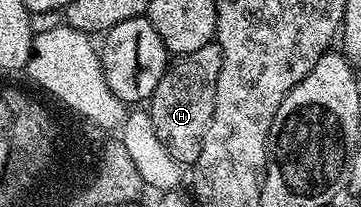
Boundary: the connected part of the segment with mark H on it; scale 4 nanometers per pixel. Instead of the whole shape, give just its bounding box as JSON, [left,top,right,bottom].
[147,41,223,165]

